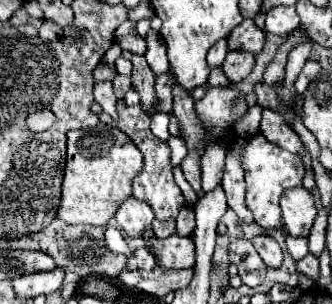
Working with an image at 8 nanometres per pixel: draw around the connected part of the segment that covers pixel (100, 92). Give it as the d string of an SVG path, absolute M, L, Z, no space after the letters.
M98 82L93 88L93 93L95 101L102 107L104 112L112 117L113 126L115 126L118 120L116 111L117 98L114 94L112 82Z

